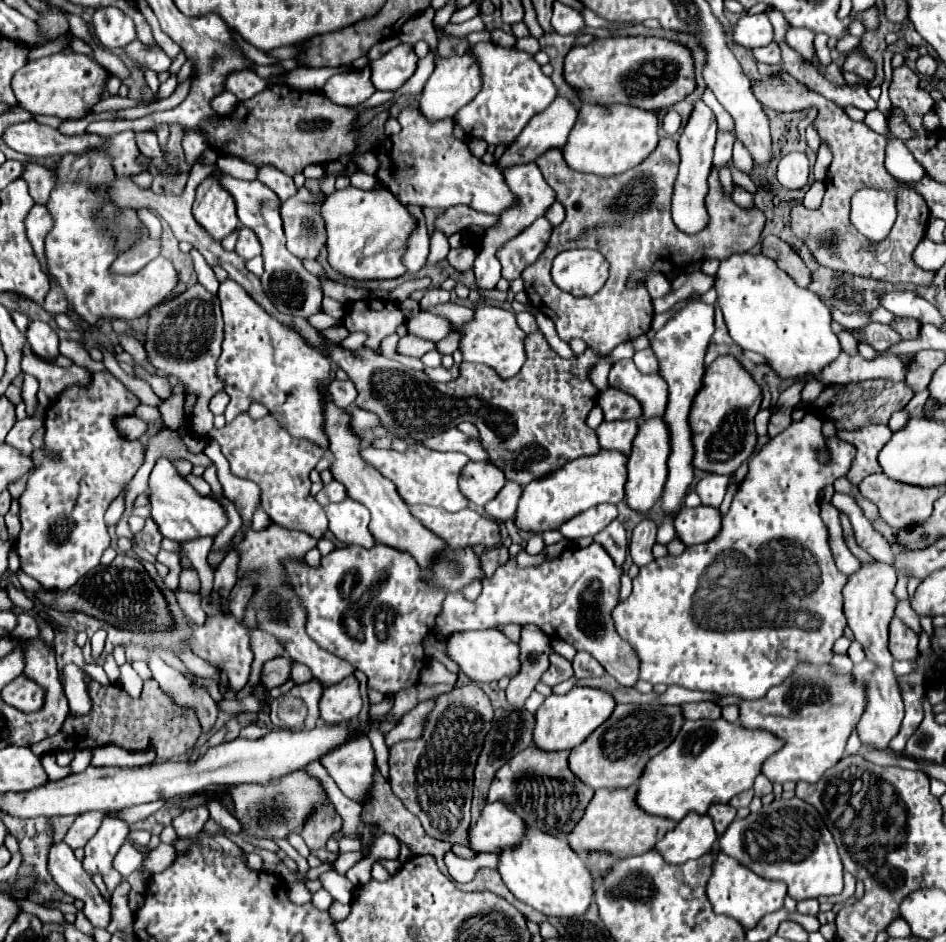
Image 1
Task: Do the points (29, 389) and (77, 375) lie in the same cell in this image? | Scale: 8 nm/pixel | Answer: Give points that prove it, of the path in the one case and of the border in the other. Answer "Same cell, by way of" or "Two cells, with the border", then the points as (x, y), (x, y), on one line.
Two cells, with the border (25, 374), (30, 374), (31, 376), (33, 376), (33, 378), (37, 379), (38, 392), (36, 397), (38, 403)

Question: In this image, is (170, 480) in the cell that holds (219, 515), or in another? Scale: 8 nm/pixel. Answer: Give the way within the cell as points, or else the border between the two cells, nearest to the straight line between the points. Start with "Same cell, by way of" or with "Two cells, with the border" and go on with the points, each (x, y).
Same cell, by way of (197, 506)

